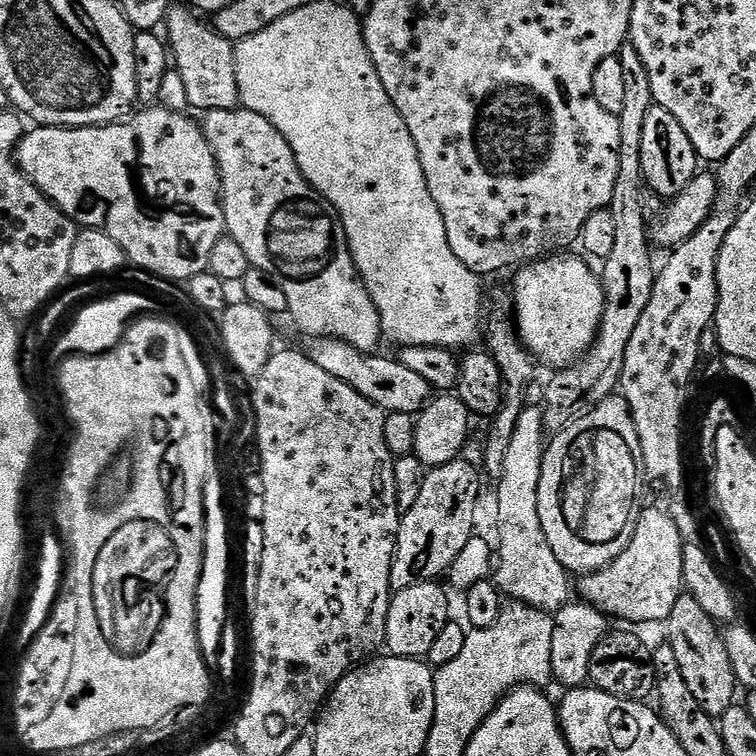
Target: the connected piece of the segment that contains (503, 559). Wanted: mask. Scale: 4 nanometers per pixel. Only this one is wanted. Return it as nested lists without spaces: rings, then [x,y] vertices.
[[[538,406],[521,409],[514,438],[510,440],[510,450],[506,452],[504,470],[494,488],[499,499],[500,523],[500,569],[494,576],[494,583],[505,597],[555,614],[569,603],[570,573],[558,558],[554,558],[554,550],[550,550],[550,542],[546,542],[542,530],[542,518],[538,518],[538,482],[542,482],[545,447],[546,417],[543,409]]]

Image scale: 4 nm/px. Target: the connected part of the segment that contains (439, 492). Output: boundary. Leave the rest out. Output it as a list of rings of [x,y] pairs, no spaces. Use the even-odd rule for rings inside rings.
[[[463,458],[451,460],[437,468],[428,468],[422,482],[418,502],[400,517],[400,533],[396,539],[396,553],[390,570],[393,593],[423,580],[435,581],[449,571],[466,544],[473,542],[475,502],[482,489],[481,473]]]

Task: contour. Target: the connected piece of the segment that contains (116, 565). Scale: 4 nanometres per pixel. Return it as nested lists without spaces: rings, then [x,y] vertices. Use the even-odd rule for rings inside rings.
[[[135,518],[125,519],[121,524],[124,524],[121,528],[113,527],[112,536],[100,547],[97,565],[94,566],[94,606],[98,610],[100,625],[107,625],[108,616],[117,612],[122,619],[132,620],[132,628],[138,639],[147,641],[150,634],[159,631],[164,621],[164,587],[178,566],[176,547],[160,524]],[[136,575],[145,575],[145,582],[153,584],[156,589],[148,593],[140,592],[136,596],[136,580],[132,577]]]

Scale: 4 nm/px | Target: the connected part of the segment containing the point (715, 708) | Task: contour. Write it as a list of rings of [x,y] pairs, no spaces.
[[[682,594],[678,602],[674,602],[672,615],[666,621],[666,627],[672,631],[670,643],[676,654],[676,661],[680,666],[680,673],[690,686],[690,692],[694,698],[714,718],[726,714],[737,703],[736,688],[738,681],[736,671],[730,662],[728,647],[722,635],[721,625],[706,610],[695,597],[689,594]]]

